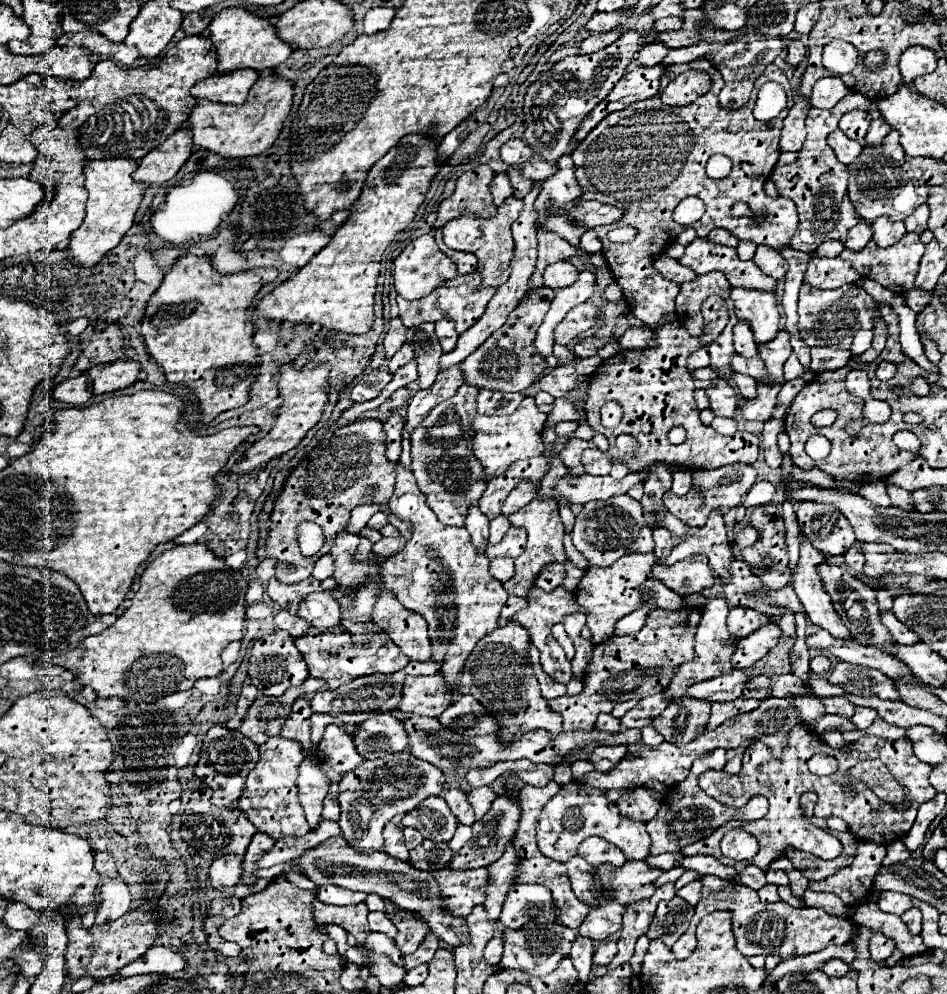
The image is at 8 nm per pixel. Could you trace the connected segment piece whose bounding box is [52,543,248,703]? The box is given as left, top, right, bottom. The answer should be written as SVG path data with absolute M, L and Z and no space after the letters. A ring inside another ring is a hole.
M204 543L178 545L148 563L140 577L140 589L136 591L132 605L112 627L104 629L100 635L84 639L76 649L52 659L52 663L70 669L84 685L94 687L94 691L102 697L122 697L124 701L134 703L152 703L174 691L192 689L198 679L220 675L222 649L230 641L242 639L246 621L246 589L246 577L242 577L240 571L230 569L220 557L208 551Z

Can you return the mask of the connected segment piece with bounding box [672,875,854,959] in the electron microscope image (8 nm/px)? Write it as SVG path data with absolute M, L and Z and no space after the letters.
M706 875L702 879L702 899L696 905L696 913L690 921L690 927L672 945L672 953L676 955L676 959L680 959L680 957L686 959L694 951L694 947L696 947L694 929L696 929L698 921L712 911L730 911L732 913L732 929L734 929L734 937L736 937L736 949L744 957L778 955L782 959L790 959L796 955L810 955L810 953L822 951L828 945L844 945L844 941L850 941L850 933L854 927L850 919L828 915L822 909L810 909L810 907L794 909L784 901L764 905L758 899L758 893L754 889Z

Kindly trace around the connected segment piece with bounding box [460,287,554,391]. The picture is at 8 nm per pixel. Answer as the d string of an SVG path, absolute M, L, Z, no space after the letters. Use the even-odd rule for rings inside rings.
M544 287L536 293L528 293L524 301L508 315L504 327L492 333L466 361L460 365L466 373L466 383L472 383L480 389L498 389L498 391L524 391L532 383L536 383L546 373L546 359L536 351L534 339L544 315L550 309L550 301L554 299L554 291Z

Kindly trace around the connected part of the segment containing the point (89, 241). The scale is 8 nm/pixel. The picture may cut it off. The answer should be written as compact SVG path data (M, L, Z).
M100 159L86 163L86 219L70 237L68 259L72 263L94 267L110 249L114 249L122 241L126 231L134 225L134 215L140 207L146 189L144 183L132 179L132 173L136 171L138 163L140 161L136 159Z

